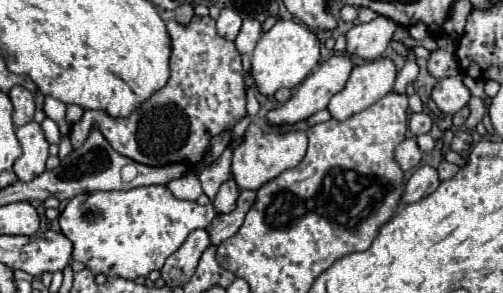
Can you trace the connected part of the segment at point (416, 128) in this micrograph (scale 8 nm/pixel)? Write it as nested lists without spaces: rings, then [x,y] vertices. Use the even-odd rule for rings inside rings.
[[[412,113],[410,121],[408,121],[408,129],[410,129],[410,133],[412,133],[414,137],[418,137],[418,135],[422,135],[422,133],[428,133],[428,131],[432,129],[432,119],[430,119],[430,115],[426,115],[426,113]]]

